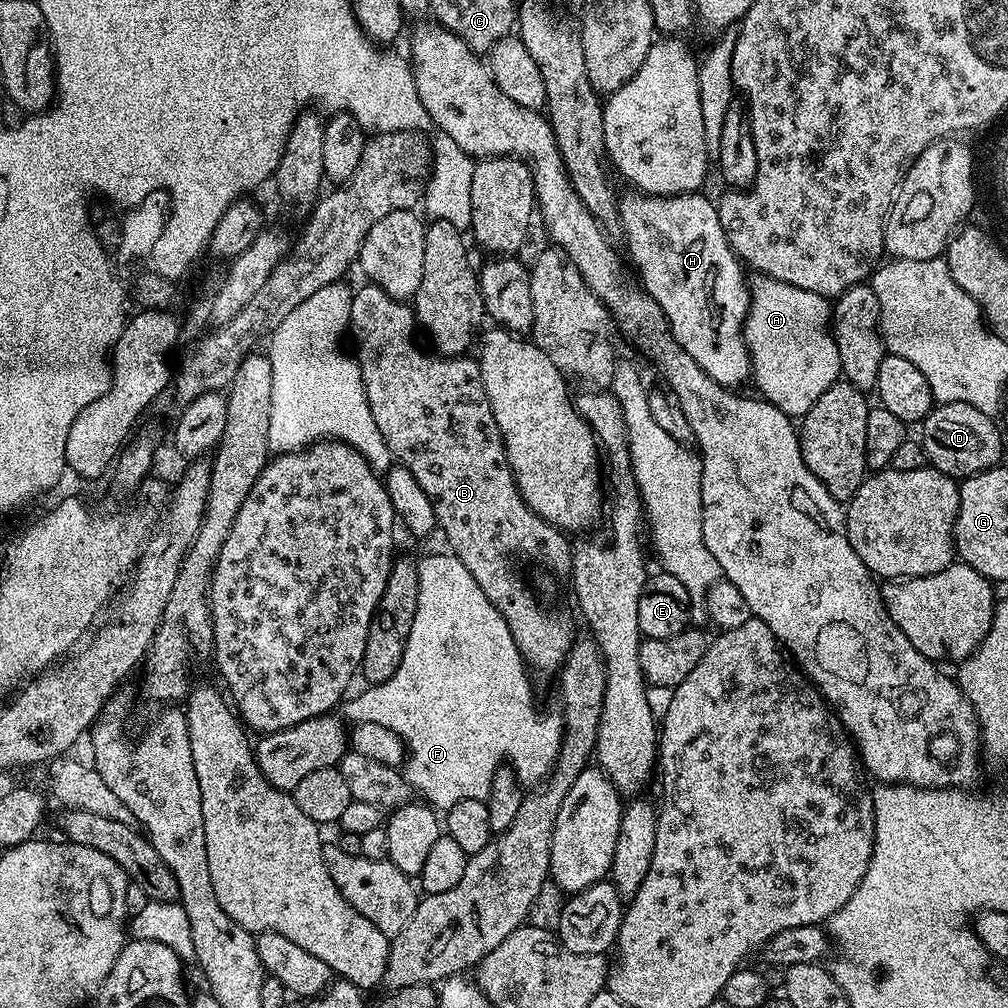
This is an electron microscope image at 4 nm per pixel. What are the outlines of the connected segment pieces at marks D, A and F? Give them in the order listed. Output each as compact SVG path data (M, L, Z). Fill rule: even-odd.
M966 402L937 403L919 425L918 439L925 461L942 474L959 482L968 476L995 468L1004 456L1004 440L993 417Z
M759 274L751 277L750 291L752 293L752 301L748 307L748 317L744 319L744 345L747 348L748 361L752 364L752 371L750 373L751 383L756 383L756 388L760 391L757 393L774 406L778 406L778 410L782 410L786 415L793 418L802 418L808 413L810 406L814 406L814 402L818 402L818 398L822 398L822 394L826 394L826 390L830 390L830 386L837 383L842 376L840 359L838 358L838 346L829 328L832 322L832 310L829 301L810 290L798 290L798 286L790 286L786 282L778 282L774 278Z
M451 554L445 556L424 556L416 564L416 573L418 574L418 606L414 610L414 626L410 626L410 634L406 638L406 650L402 654L402 662L398 670L386 682L373 684L365 687L365 692L357 700L351 698L345 699L342 704L342 716L345 721L355 722L378 722L378 726L386 726L386 730L394 730L398 738L402 738L404 747L407 752L407 759L402 765L402 775L408 781L409 789L421 792L423 799L431 807L437 810L446 810L458 802L467 800L487 801L490 794L490 782L494 778L496 769L501 767L505 762L507 767L511 768L516 774L517 781L524 786L536 786L541 783L551 772L552 767L556 765L556 759L560 753L560 743L564 737L564 721L559 715L552 712L539 712L536 709L536 696L532 693L532 684L528 681L530 669L524 663L522 654L514 642L514 634L510 634L510 626L506 626L506 618L482 594L482 586L474 582L474 574L458 562L458 558Z

